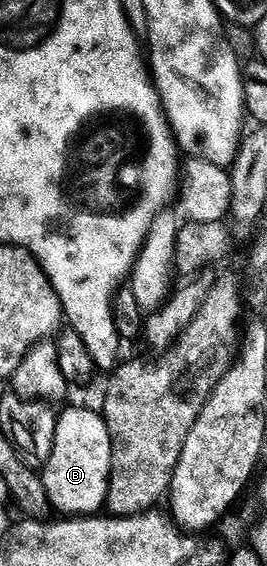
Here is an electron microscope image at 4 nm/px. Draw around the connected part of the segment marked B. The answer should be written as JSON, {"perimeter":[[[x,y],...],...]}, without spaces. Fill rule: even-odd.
{"perimeter":[[[86,407],[63,410],[58,417],[50,459],[40,471],[51,508],[63,511],[61,514],[66,517],[97,516],[106,507],[113,468],[113,441],[103,416]]]}

